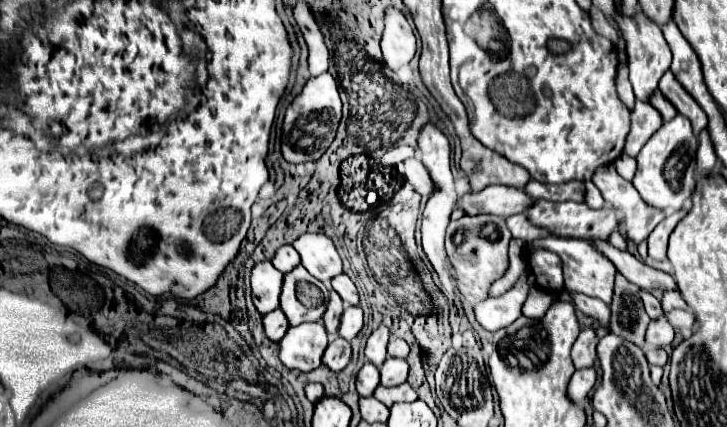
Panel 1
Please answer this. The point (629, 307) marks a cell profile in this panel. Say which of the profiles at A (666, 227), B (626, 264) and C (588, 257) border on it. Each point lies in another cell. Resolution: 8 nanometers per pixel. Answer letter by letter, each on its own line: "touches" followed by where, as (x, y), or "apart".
A: apart
B: touches (629, 280)
C: touches (613, 288)

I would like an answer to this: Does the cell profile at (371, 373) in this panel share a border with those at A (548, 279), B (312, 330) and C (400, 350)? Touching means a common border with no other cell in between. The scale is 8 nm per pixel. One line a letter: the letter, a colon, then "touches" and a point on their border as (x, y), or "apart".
A: apart
B: apart
C: apart

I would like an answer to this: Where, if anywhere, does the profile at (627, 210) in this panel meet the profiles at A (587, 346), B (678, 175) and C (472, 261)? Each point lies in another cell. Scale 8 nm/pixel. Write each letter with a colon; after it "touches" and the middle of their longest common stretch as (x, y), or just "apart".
A: apart
B: touches (645, 201)
C: apart

